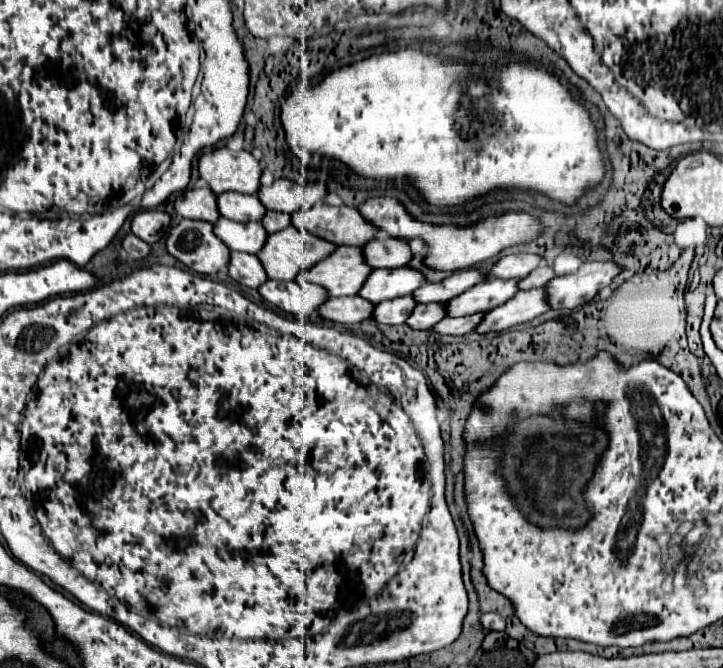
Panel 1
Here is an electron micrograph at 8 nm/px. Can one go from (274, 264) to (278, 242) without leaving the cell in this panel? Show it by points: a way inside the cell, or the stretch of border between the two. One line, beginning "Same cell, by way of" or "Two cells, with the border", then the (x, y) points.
Same cell, by way of (281, 264)

